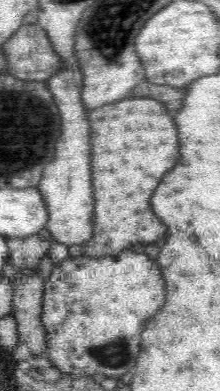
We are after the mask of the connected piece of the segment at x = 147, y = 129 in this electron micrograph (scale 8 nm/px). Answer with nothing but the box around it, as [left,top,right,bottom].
[83,98,177,258]

